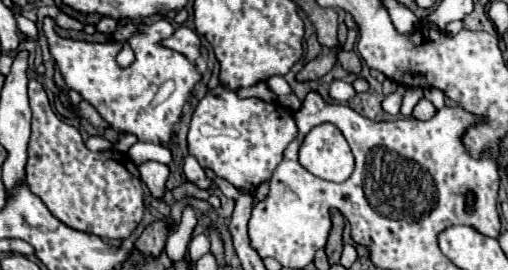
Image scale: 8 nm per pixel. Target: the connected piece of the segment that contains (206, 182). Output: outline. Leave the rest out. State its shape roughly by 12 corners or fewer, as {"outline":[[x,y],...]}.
{"outline":[[185,158],[185,176],[195,186],[209,190],[213,180],[193,158]]}

